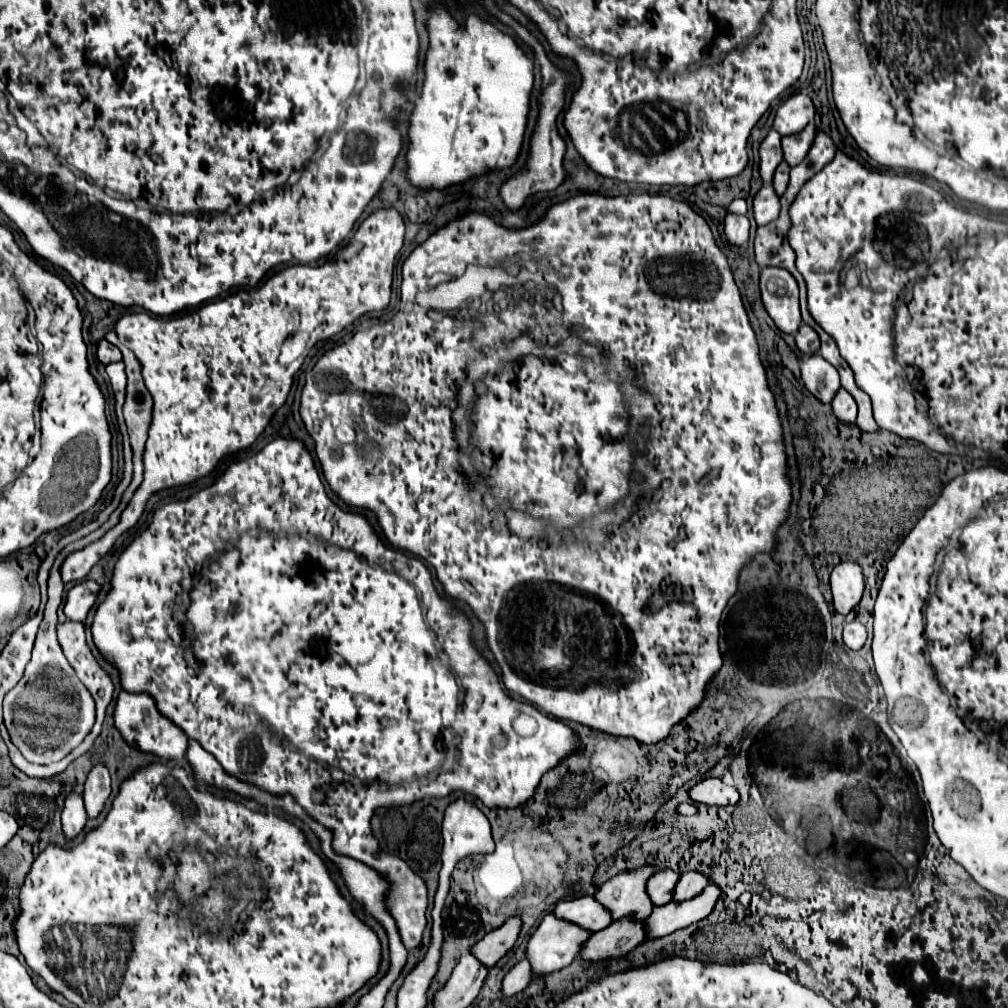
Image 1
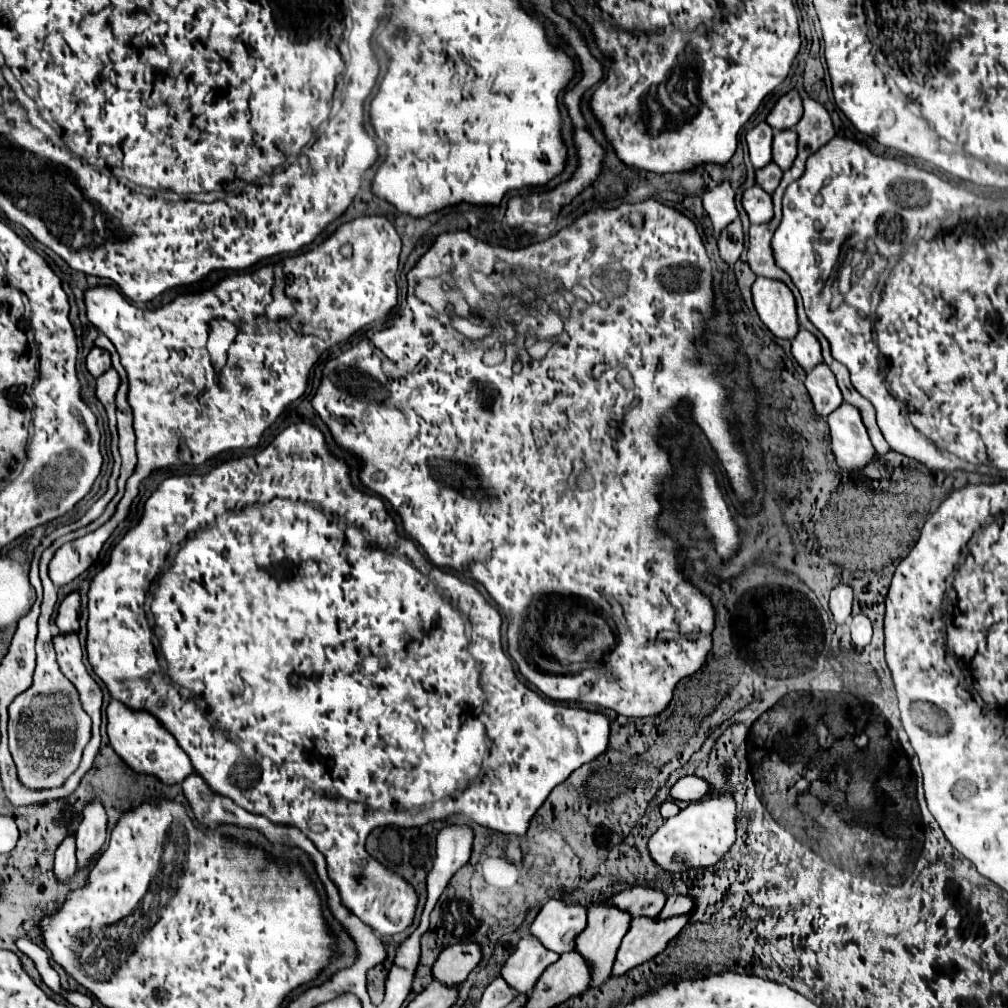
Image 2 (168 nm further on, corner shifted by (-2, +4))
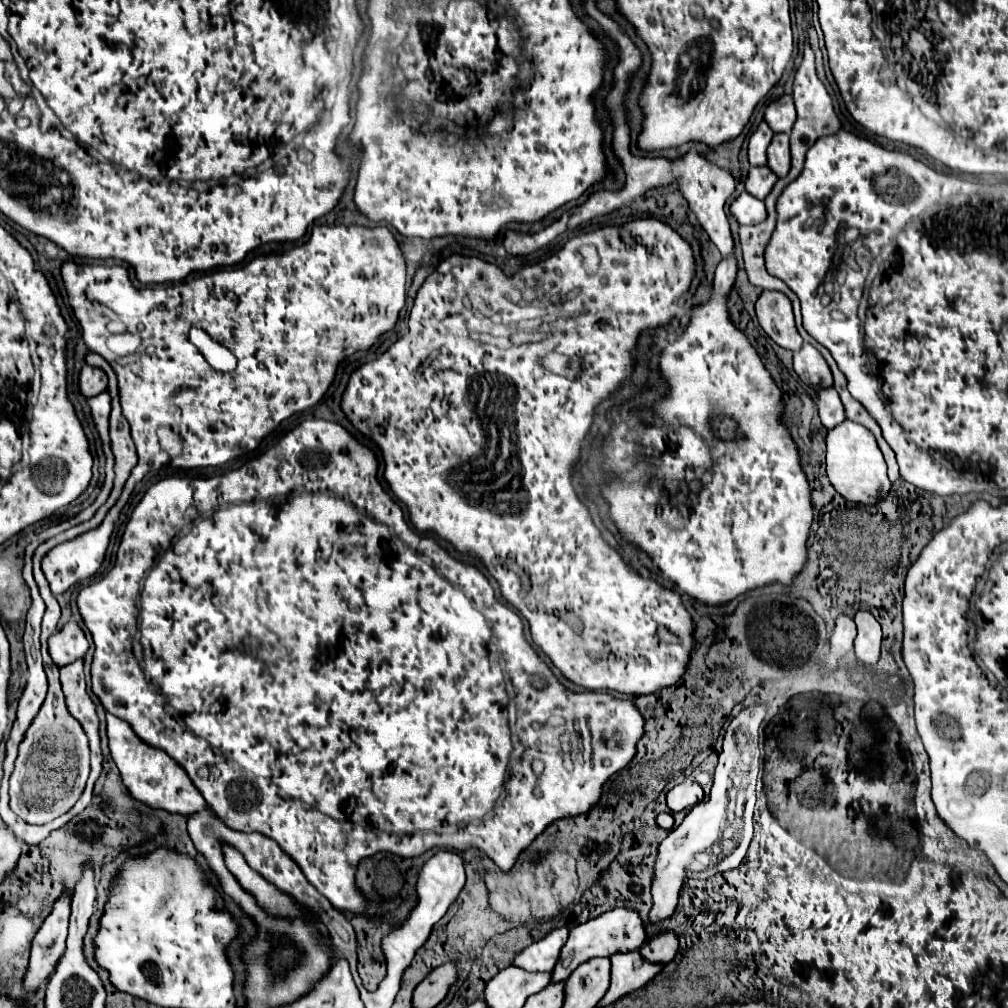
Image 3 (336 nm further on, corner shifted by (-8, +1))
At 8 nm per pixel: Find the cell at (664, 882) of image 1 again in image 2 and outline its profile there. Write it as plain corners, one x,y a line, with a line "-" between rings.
632,886
622,890
608,904
616,904
622,910
630,910
636,916
658,916
666,904
666,894
648,886

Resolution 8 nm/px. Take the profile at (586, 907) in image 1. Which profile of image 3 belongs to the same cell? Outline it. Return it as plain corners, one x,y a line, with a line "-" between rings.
566,927
554,929
544,939
532,943
522,953
518,953
512,965
520,967
528,973
552,971
552,965
556,965
556,957
560,955
560,949
564,947
564,941
568,939
568,933
570,931

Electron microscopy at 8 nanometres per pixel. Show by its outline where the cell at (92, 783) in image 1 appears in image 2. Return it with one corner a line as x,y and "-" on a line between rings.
98,796
86,802
82,810
82,822
76,830
76,846
78,846
78,866
86,866
86,862
102,850
106,842
106,810

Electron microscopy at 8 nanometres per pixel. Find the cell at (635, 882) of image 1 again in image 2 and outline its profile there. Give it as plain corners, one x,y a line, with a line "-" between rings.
606,900
588,906
588,926
578,936
576,950
582,950
582,954
586,954
596,966
594,982
590,986
598,986
606,974
612,974
616,950
630,928
630,922
630,912
618,910
616,906
606,904

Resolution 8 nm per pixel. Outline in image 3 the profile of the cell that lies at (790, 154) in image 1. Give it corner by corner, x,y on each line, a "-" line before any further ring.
776,133
772,137
766,163
778,177
786,177
786,173
790,169
790,149
788,149
788,135
786,133

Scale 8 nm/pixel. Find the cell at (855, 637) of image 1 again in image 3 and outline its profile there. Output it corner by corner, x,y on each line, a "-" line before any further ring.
864,609
856,611
854,615
856,623
856,639
854,639
854,653
862,663
874,665
880,659
880,643
882,643
882,629
876,617

